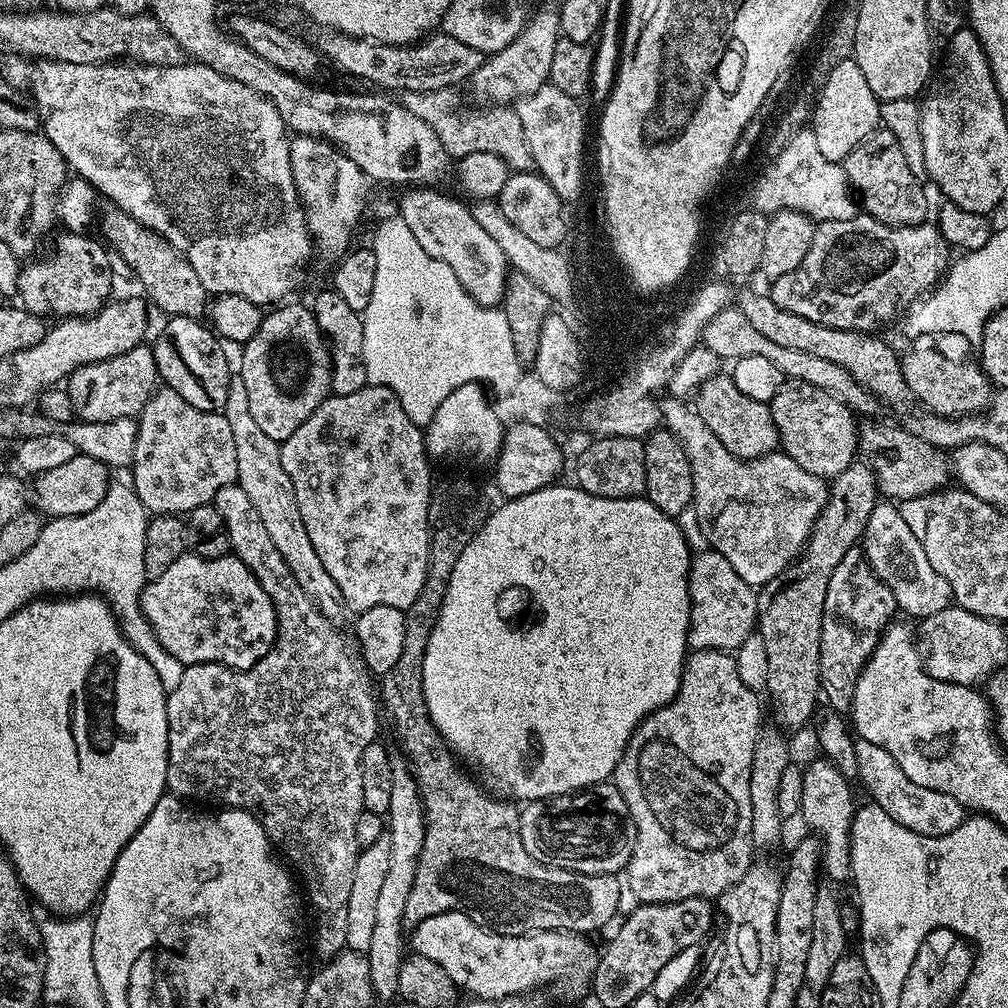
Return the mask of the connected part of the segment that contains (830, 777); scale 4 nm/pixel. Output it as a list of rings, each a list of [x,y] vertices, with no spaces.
[[[827,758],[806,764],[802,778],[802,806],[800,816],[811,831],[820,837],[822,872],[832,880],[847,881],[850,876],[850,830],[857,805],[852,804],[853,785]]]

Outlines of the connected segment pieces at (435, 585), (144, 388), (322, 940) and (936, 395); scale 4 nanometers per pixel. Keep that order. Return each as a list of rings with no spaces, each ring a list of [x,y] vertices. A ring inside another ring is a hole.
[[[448,480],[445,484],[437,483],[433,487],[428,507],[430,539],[426,582],[422,582],[422,590],[418,590],[418,598],[414,598],[414,602],[404,614],[406,639],[402,645],[402,655],[398,657],[398,663],[390,666],[388,673],[379,681],[378,696],[382,701],[383,711],[385,708],[392,715],[396,736],[400,739],[401,746],[404,747],[405,754],[403,755],[407,757],[414,769],[416,784],[420,788],[420,800],[424,803],[425,825],[429,829],[440,828],[437,832],[428,830],[424,833],[424,845],[420,851],[420,861],[416,871],[418,879],[414,886],[410,886],[410,900],[406,902],[404,919],[409,925],[415,926],[443,908],[445,912],[465,912],[470,919],[478,922],[482,927],[507,936],[529,936],[535,932],[592,934],[592,931],[604,927],[615,916],[622,900],[622,894],[624,895],[623,881],[615,873],[610,875],[582,874],[572,872],[568,868],[538,862],[538,858],[534,858],[530,850],[522,846],[520,808],[511,799],[501,798],[487,791],[484,793],[463,772],[465,769],[461,761],[434,726],[424,705],[422,666],[426,658],[426,646],[430,642],[430,634],[436,625],[442,598],[446,598],[446,586],[450,582],[450,574],[454,574],[458,554],[466,550],[466,542],[470,542],[470,538],[474,538],[476,531],[484,525],[485,515],[486,507],[484,508],[483,502],[480,501],[480,492],[470,481]],[[440,896],[449,896],[452,900],[439,904]],[[418,900],[421,900],[420,908],[416,905]]]
[[[141,342],[114,358],[83,364],[66,381],[66,391],[76,420],[114,422],[118,418],[136,418],[149,397],[157,391],[158,377],[151,347]]]
[[[234,483],[234,484],[227,484],[227,485],[226,485],[226,486],[222,486],[222,490],[218,490],[218,494],[217,494],[217,495],[216,495],[216,499],[215,499],[215,501],[214,501],[214,503],[215,503],[215,506],[216,506],[216,509],[217,509],[217,510],[218,510],[218,514],[222,514],[222,518],[223,518],[223,519],[224,519],[224,521],[225,521],[225,522],[226,522],[226,530],[227,530],[227,531],[228,531],[228,543],[229,543],[229,545],[230,545],[230,548],[231,548],[231,551],[232,551],[232,552],[233,552],[233,553],[234,553],[234,555],[236,555],[236,556],[237,556],[237,557],[238,557],[238,559],[239,559],[239,560],[241,560],[241,561],[242,561],[242,562],[243,562],[243,563],[244,563],[244,565],[245,565],[245,566],[247,566],[247,567],[248,567],[248,568],[249,568],[249,570],[251,570],[251,572],[252,572],[252,573],[253,573],[253,574],[254,574],[254,578],[258,578],[258,582],[259,582],[259,583],[260,583],[260,585],[261,585],[261,586],[262,586],[262,590],[266,590],[266,594],[267,594],[267,595],[268,595],[268,597],[269,597],[269,598],[270,598],[270,602],[271,602],[271,603],[272,603],[272,605],[273,605],[273,606],[274,606],[274,610],[275,610],[275,611],[276,611],[276,641],[275,641],[275,642],[274,642],[274,643],[273,643],[273,644],[272,644],[272,648],[271,648],[271,649],[270,649],[270,650],[269,650],[269,651],[268,651],[268,652],[267,652],[267,653],[266,653],[266,654],[265,654],[265,655],[264,655],[264,656],[263,656],[263,658],[262,658],[262,659],[260,659],[260,660],[259,660],[259,661],[258,661],[258,663],[256,663],[256,664],[255,664],[255,665],[254,665],[254,666],[250,666],[250,667],[249,667],[249,668],[245,668],[245,669],[243,669],[243,670],[241,670],[241,669],[239,669],[239,668],[227,668],[227,666],[225,666],[225,664],[190,664],[190,665],[187,665],[187,667],[185,667],[185,670],[184,670],[184,673],[183,673],[183,674],[182,674],[182,682],[178,682],[178,686],[174,686],[174,690],[173,690],[173,691],[172,691],[172,692],[170,692],[170,693],[168,693],[168,705],[167,705],[167,706],[166,706],[166,718],[167,718],[167,719],[168,719],[168,769],[167,769],[167,770],[166,770],[166,788],[167,788],[167,791],[168,791],[168,792],[169,792],[169,793],[171,793],[171,795],[173,795],[173,796],[179,796],[179,797],[181,797],[181,798],[187,798],[187,799],[188,799],[188,800],[189,800],[189,801],[192,801],[192,802],[204,802],[204,801],[200,801],[200,800],[208,800],[208,799],[212,799],[212,800],[221,800],[221,801],[220,801],[220,802],[219,802],[219,803],[220,803],[220,804],[221,804],[221,805],[224,805],[224,806],[227,806],[227,807],[229,807],[229,808],[243,808],[243,809],[244,809],[244,811],[246,811],[246,812],[250,812],[250,813],[252,813],[252,815],[253,815],[253,816],[255,816],[255,817],[256,817],[256,819],[257,819],[257,820],[259,820],[259,822],[260,822],[260,824],[261,824],[261,826],[263,826],[263,828],[264,828],[264,829],[265,829],[265,830],[266,830],[266,834],[267,834],[267,835],[268,835],[268,839],[269,839],[269,840],[271,840],[271,841],[272,841],[272,843],[273,843],[273,845],[275,845],[275,847],[276,847],[276,848],[277,848],[277,849],[279,849],[279,851],[280,851],[280,848],[281,848],[281,850],[282,850],[282,851],[284,851],[284,856],[285,856],[285,857],[284,857],[284,856],[283,856],[283,859],[284,859],[284,860],[285,860],[285,861],[287,861],[287,863],[288,863],[288,864],[289,864],[289,865],[291,865],[291,867],[292,867],[292,868],[293,868],[293,869],[295,869],[295,868],[294,868],[294,867],[296,867],[296,868],[297,868],[297,870],[298,870],[298,871],[300,871],[300,872],[301,872],[301,874],[302,874],[302,875],[304,875],[304,884],[305,884],[305,886],[306,886],[306,887],[308,887],[308,896],[309,896],[309,898],[310,898],[310,899],[312,899],[312,908],[313,908],[313,910],[314,910],[314,911],[316,911],[316,948],[317,948],[317,950],[318,950],[318,951],[320,951],[320,952],[321,952],[321,954],[322,954],[322,955],[324,955],[324,958],[331,958],[331,957],[333,957],[333,956],[336,956],[336,955],[338,955],[338,954],[339,954],[339,953],[340,953],[340,952],[343,952],[343,950],[345,950],[345,948],[346,948],[346,902],[350,902],[350,886],[352,886],[352,885],[353,885],[353,884],[354,884],[354,866],[355,866],[355,865],[356,865],[356,858],[357,858],[357,856],[359,856],[359,855],[360,855],[360,853],[361,853],[361,851],[362,851],[362,849],[361,849],[361,847],[360,847],[360,843],[359,843],[359,842],[358,842],[358,841],[357,841],[357,840],[356,840],[356,827],[357,827],[357,826],[358,826],[358,814],[359,814],[359,813],[360,813],[360,812],[363,812],[363,811],[365,811],[365,806],[364,806],[364,799],[363,799],[363,798],[362,798],[362,770],[361,770],[361,769],[360,769],[360,763],[361,763],[361,762],[362,762],[362,750],[363,750],[363,749],[364,749],[364,748],[365,748],[365,747],[366,747],[366,746],[370,746],[370,745],[371,745],[371,744],[372,744],[372,743],[373,743],[373,742],[374,742],[374,741],[375,741],[375,740],[376,740],[376,739],[377,739],[377,736],[376,736],[376,708],[377,708],[377,712],[378,712],[378,704],[377,704],[377,701],[376,701],[376,700],[375,700],[375,699],[374,699],[374,692],[373,692],[373,689],[372,689],[372,692],[371,692],[371,690],[370,690],[370,689],[368,689],[368,684],[367,684],[367,682],[366,682],[366,681],[364,681],[364,676],[365,676],[365,673],[364,673],[364,672],[363,672],[363,671],[361,671],[361,669],[360,669],[360,668],[359,668],[359,667],[358,667],[358,664],[357,664],[357,661],[356,661],[356,660],[355,660],[355,659],[354,659],[354,656],[353,656],[353,660],[354,660],[354,661],[352,661],[352,656],[351,656],[351,654],[350,654],[350,653],[348,653],[348,648],[347,648],[347,646],[346,646],[346,645],[344,645],[344,640],[343,640],[343,638],[342,638],[342,637],[340,637],[340,632],[339,632],[339,630],[338,630],[338,629],[336,629],[336,627],[337,627],[337,625],[336,625],[336,624],[335,624],[335,623],[333,623],[333,621],[331,621],[331,620],[329,620],[329,619],[328,619],[328,617],[327,617],[327,616],[323,616],[323,615],[322,615],[322,613],[320,613],[320,607],[319,607],[319,606],[317,606],[317,604],[316,604],[316,603],[315,603],[315,602],[314,602],[314,601],[313,601],[313,600],[312,600],[312,599],[311,599],[311,598],[310,598],[310,594],[306,594],[306,590],[302,590],[302,586],[301,586],[301,585],[300,585],[300,583],[299,583],[299,582],[298,582],[298,578],[294,578],[294,574],[293,574],[293,573],[292,573],[292,571],[291,571],[291,570],[290,570],[290,566],[286,566],[286,562],[285,562],[285,561],[284,561],[284,559],[283,559],[283,558],[282,558],[282,554],[278,554],[278,546],[274,546],[274,542],[273,542],[273,541],[272,541],[272,540],[271,540],[271,538],[270,538],[270,534],[269,534],[269,533],[268,533],[268,531],[267,531],[267,530],[266,530],[266,526],[262,526],[262,518],[261,518],[261,517],[260,517],[260,515],[259,515],[259,514],[258,514],[258,510],[254,510],[254,502],[250,502],[250,498],[246,498],[246,490],[242,490],[242,489],[241,489],[241,488],[240,488],[240,485],[239,485],[239,483]]]
[[[916,348],[913,352],[903,353],[900,361],[909,393],[915,399],[917,396],[928,407],[925,409],[929,413],[953,418],[983,413],[992,402],[992,381],[985,376],[983,368],[972,364],[951,360],[932,348]]]

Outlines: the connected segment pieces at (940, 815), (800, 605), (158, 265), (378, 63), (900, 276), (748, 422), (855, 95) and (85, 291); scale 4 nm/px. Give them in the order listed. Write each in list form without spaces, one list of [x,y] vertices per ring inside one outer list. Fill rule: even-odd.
[[[861,743],[858,753],[861,765],[872,764],[872,792],[876,795],[873,797],[882,798],[886,814],[890,814],[890,818],[902,822],[902,826],[906,826],[918,834],[941,836],[950,834],[950,830],[954,830],[966,818],[964,805],[958,803],[954,798],[950,798],[950,794],[942,794],[938,790],[926,790],[926,786],[918,786],[914,782],[910,782],[910,778],[906,778],[906,774],[902,774],[902,766],[898,766],[898,762],[894,762],[894,758],[890,758],[890,754],[886,750],[882,750],[882,746]]]
[[[857,458],[828,484],[828,501],[814,522],[803,552],[785,572],[778,574],[778,578],[770,578],[770,582],[756,592],[756,628],[762,642],[766,642],[766,659],[770,661],[766,692],[772,695],[775,723],[781,729],[807,725],[818,706],[820,631],[826,586],[830,586],[834,566],[846,558],[853,546],[861,543],[866,522],[876,503],[878,489],[874,470]]]
[[[112,206],[109,209],[104,216],[103,239],[115,255],[117,252],[132,267],[133,274],[140,279],[140,284],[144,287],[143,295],[153,305],[156,303],[164,314],[203,317],[203,312],[205,315],[210,304],[210,293],[202,286],[198,274],[194,274],[194,266],[190,266],[190,262],[186,262],[182,253],[174,250],[174,246],[170,246],[170,242],[166,242],[162,234],[142,226],[120,208]]]
[[[331,30],[325,31],[323,35],[318,41],[318,47],[325,61],[331,65],[337,64],[350,75],[369,80],[370,83],[377,84],[372,86],[392,94],[433,92],[439,88],[452,88],[463,80],[464,83],[471,81],[473,74],[484,65],[486,59],[485,53],[474,50],[447,34],[432,34],[410,45],[381,44],[375,40],[343,36],[340,32]]]
[[[857,214],[845,220],[822,220],[816,224],[806,258],[802,258],[802,262],[798,262],[790,274],[782,274],[777,280],[771,281],[770,295],[784,312],[810,318],[810,322],[818,322],[822,326],[876,330],[879,324],[886,323],[899,310],[903,300],[916,295],[919,297],[925,290],[931,289],[943,277],[949,264],[948,243],[935,223],[893,226],[878,222],[867,214]]]
[[[731,375],[709,376],[703,386],[696,389],[695,400],[694,410],[700,415],[702,422],[706,422],[710,430],[714,430],[718,442],[722,442],[722,446],[726,446],[726,450],[730,450],[730,454],[734,454],[739,460],[753,460],[777,451],[780,435],[774,426],[771,407],[742,394]]]
[[[855,59],[843,60],[830,70],[830,78],[822,86],[820,96],[816,99],[816,107],[812,109],[810,127],[814,134],[814,142],[818,142],[818,150],[822,150],[825,158],[842,162],[862,143],[869,134],[881,127],[881,101],[877,100],[874,90],[866,86],[866,77],[858,70]]]
[[[65,231],[63,235],[56,240],[53,256],[36,260],[33,264],[25,263],[20,269],[16,287],[18,300],[35,316],[47,317],[48,312],[53,312],[56,318],[83,318],[99,312],[109,299],[108,291],[112,288],[112,276],[108,273],[109,249],[99,239],[91,240],[80,232]]]

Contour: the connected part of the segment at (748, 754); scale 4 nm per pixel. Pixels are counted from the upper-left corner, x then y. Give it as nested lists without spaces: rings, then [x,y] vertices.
[[[697,648],[684,661],[684,673],[680,679],[680,688],[676,697],[666,706],[654,710],[634,730],[622,758],[614,773],[614,783],[622,798],[626,798],[626,806],[630,810],[630,818],[634,818],[636,841],[632,857],[626,869],[626,888],[636,902],[640,904],[669,904],[686,898],[719,898],[737,884],[754,863],[752,847],[752,815],[750,814],[750,770],[754,762],[754,746],[760,739],[761,697],[742,678],[738,678],[736,657],[732,652],[719,652],[717,648]]]

